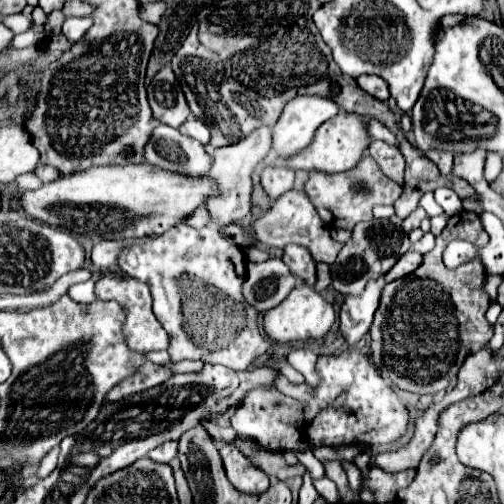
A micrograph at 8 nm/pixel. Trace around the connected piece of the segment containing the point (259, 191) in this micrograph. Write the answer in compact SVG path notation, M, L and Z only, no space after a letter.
M253 185L253 197L251 197L251 203L253 203L253 205L257 205L257 207L261 209L261 213L269 211L271 201L267 199L267 193L263 191L263 187L261 187L261 185Z

